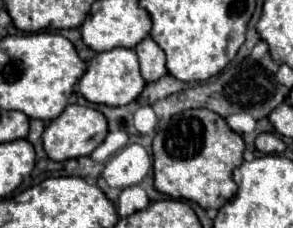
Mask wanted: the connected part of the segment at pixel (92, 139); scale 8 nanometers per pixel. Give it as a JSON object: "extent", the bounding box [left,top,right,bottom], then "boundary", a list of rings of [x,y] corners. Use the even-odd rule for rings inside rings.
{"extent":[42,105,108,161],"boundary":[[[68,105],[60,117],[56,117],[44,131],[42,141],[44,149],[50,159],[54,161],[66,161],[66,159],[78,159],[84,155],[90,155],[106,137],[108,133],[108,121],[106,117],[94,109],[84,105]]]}

